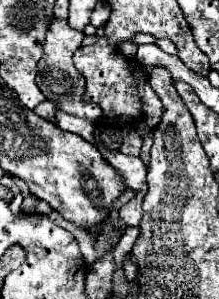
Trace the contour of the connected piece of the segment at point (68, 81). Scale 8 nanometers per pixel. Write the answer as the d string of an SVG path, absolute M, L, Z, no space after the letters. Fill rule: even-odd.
M53 20L45 38L45 56L39 62L39 74L37 74L37 86L45 94L47 100L51 100L57 108L71 116L85 116L93 124L97 124L103 118L103 110L99 110L97 104L83 100L83 76L77 72L73 64L73 52L81 46L85 34L73 30L67 20Z

